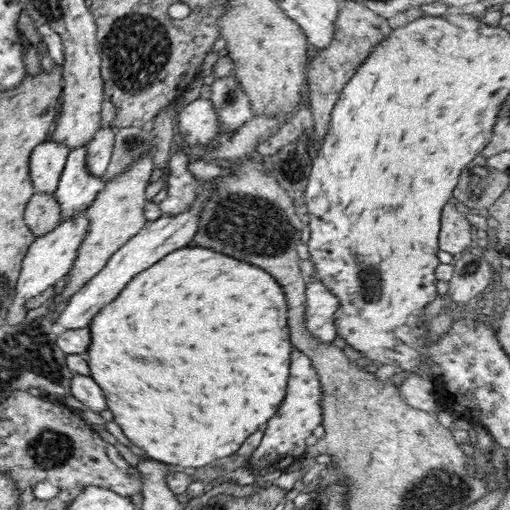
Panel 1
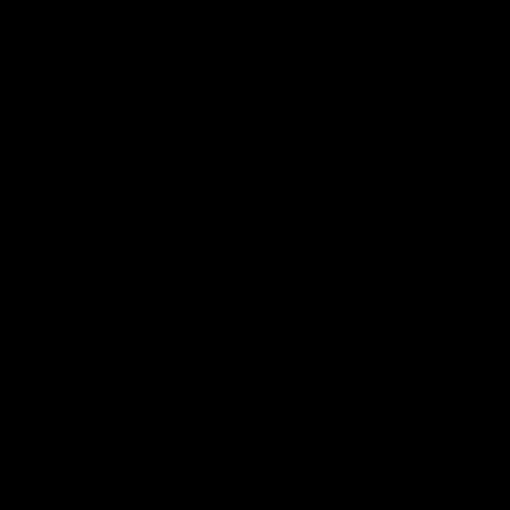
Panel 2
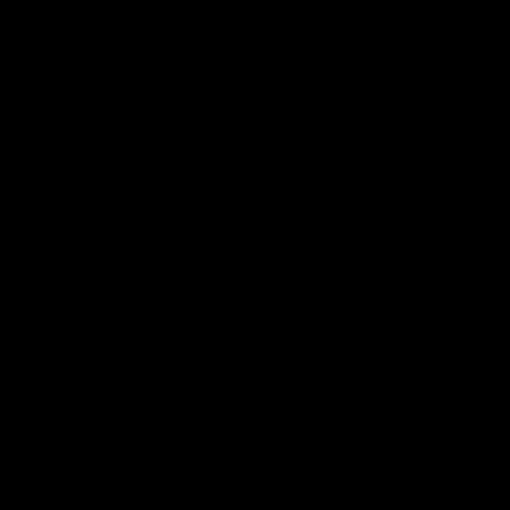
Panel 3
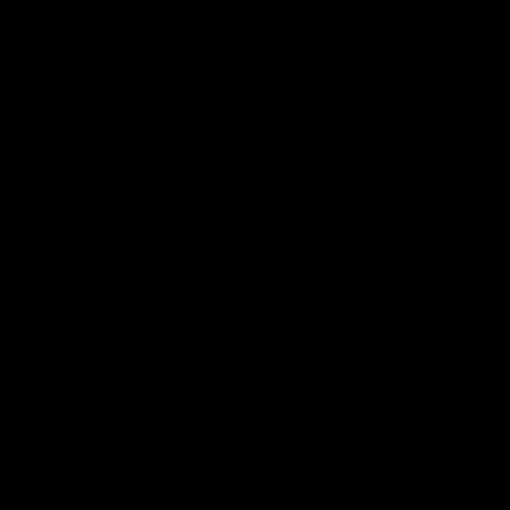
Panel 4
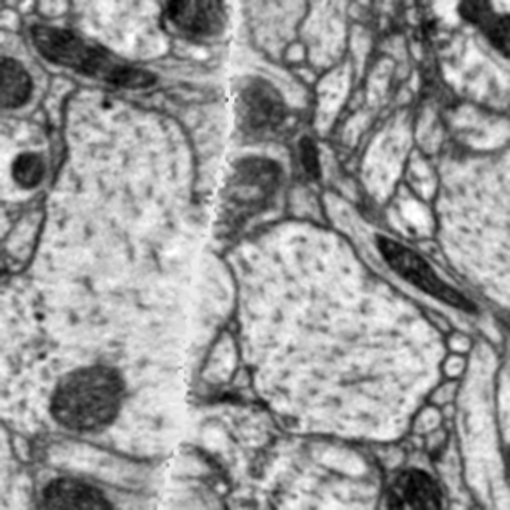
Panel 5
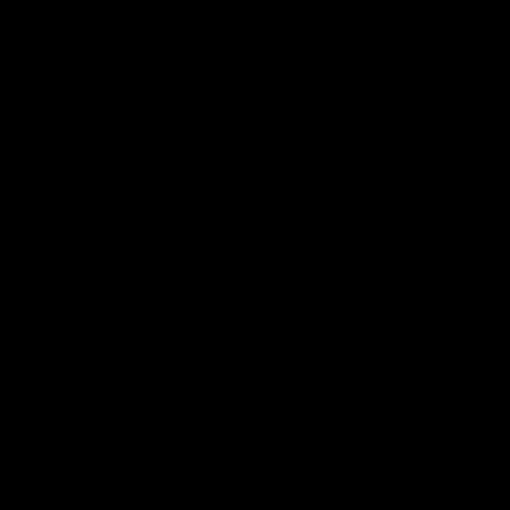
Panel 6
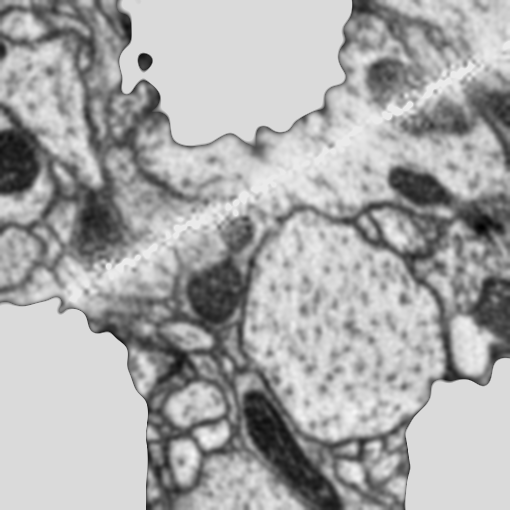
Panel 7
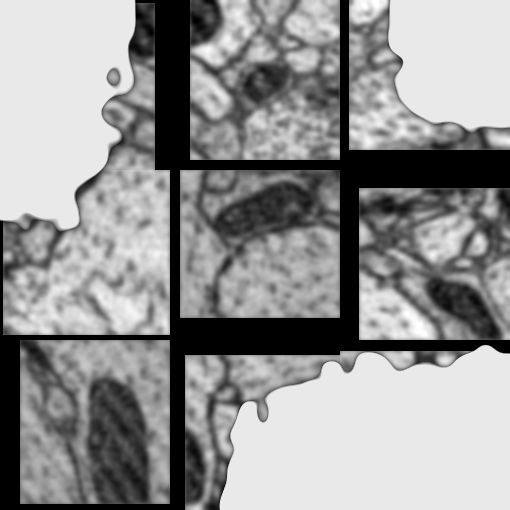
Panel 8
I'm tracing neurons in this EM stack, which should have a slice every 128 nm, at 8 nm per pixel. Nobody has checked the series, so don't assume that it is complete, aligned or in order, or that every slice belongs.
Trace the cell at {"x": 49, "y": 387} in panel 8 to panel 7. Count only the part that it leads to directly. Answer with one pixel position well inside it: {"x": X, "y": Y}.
{"x": 426, "y": 55}

